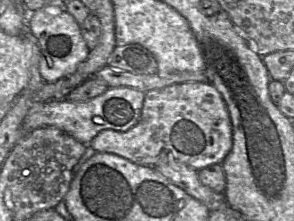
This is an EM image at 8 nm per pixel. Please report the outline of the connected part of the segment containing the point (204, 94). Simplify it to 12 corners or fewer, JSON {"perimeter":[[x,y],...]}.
{"perimeter":[[208,81],[145,93],[139,122],[88,145],[135,164],[199,171],[233,145]]}

